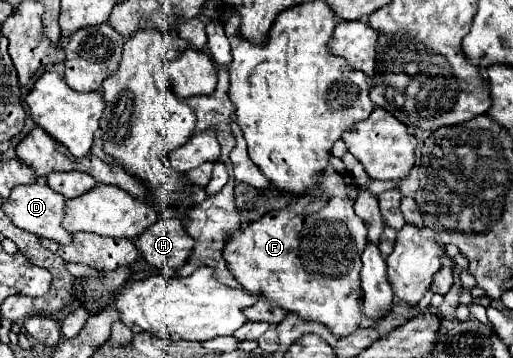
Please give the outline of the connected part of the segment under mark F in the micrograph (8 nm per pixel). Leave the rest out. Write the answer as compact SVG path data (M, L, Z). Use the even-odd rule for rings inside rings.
M332 165L324 171L322 187L332 195L326 207L314 215L304 215L304 199L290 203L284 209L264 215L260 221L250 223L246 229L238 231L224 247L224 261L236 281L252 295L264 295L266 299L280 305L284 311L302 317L304 321L324 323L334 335L346 337L360 327L362 321L362 287L360 287L360 255L366 247L366 227L362 219L354 213L354 201L358 197L358 187L350 175L338 173Z

